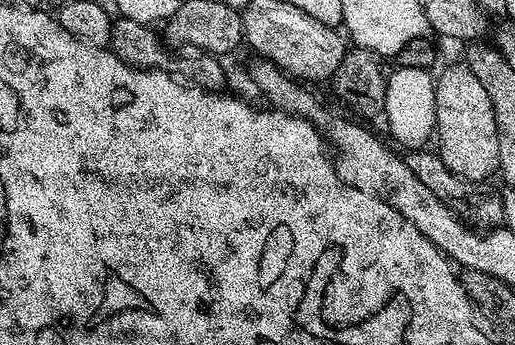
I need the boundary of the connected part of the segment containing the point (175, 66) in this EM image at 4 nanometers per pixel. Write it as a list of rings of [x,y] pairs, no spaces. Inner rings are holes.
[[[114,17],[108,49],[129,66],[136,66],[139,70],[159,70],[162,74],[178,74],[188,85],[197,86],[201,90],[221,92],[228,87],[225,85],[229,82],[229,74],[221,63],[224,61],[218,55],[197,50],[194,46],[186,46],[178,53],[158,31],[157,35],[153,30],[156,29],[150,28],[146,23]],[[176,53],[181,55],[177,58]]]

